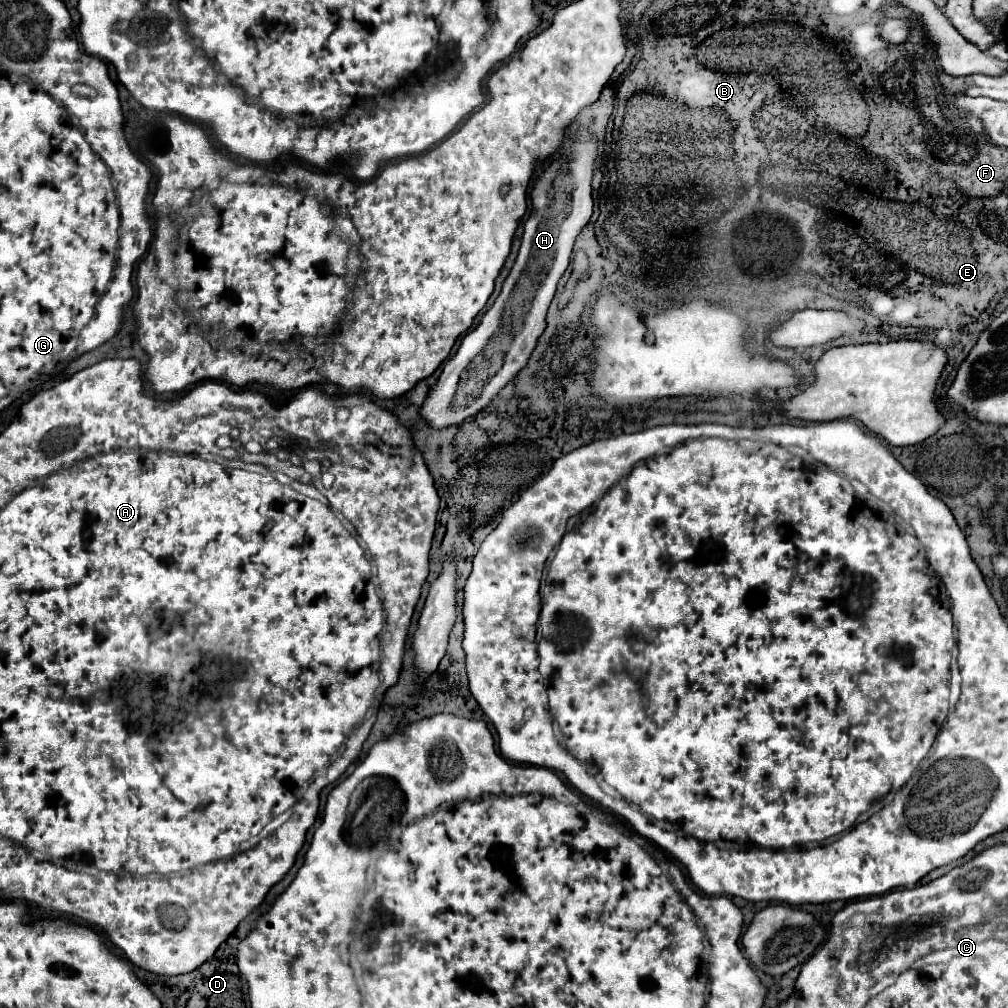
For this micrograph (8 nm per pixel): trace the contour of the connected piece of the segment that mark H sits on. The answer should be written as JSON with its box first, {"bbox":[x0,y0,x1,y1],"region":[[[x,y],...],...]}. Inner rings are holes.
{"bbox":[420,139,594,429],"region":[[[576,139],[572,153],[568,157],[562,157],[558,161],[552,161],[552,165],[538,177],[534,189],[532,189],[532,213],[528,221],[524,223],[524,235],[522,235],[522,245],[516,257],[516,263],[506,277],[500,295],[496,297],[494,305],[482,315],[480,323],[462,339],[460,349],[456,355],[444,365],[436,385],[430,389],[428,399],[420,407],[420,417],[432,427],[432,429],[448,429],[452,425],[460,425],[462,421],[474,417],[480,413],[516,375],[522,371],[536,347],[538,337],[546,329],[546,311],[548,305],[556,293],[558,281],[562,273],[568,267],[570,253],[574,239],[578,237],[580,229],[588,223],[592,215],[592,163],[594,163],[594,139]],[[468,367],[468,387],[462,385],[462,373]]]}

